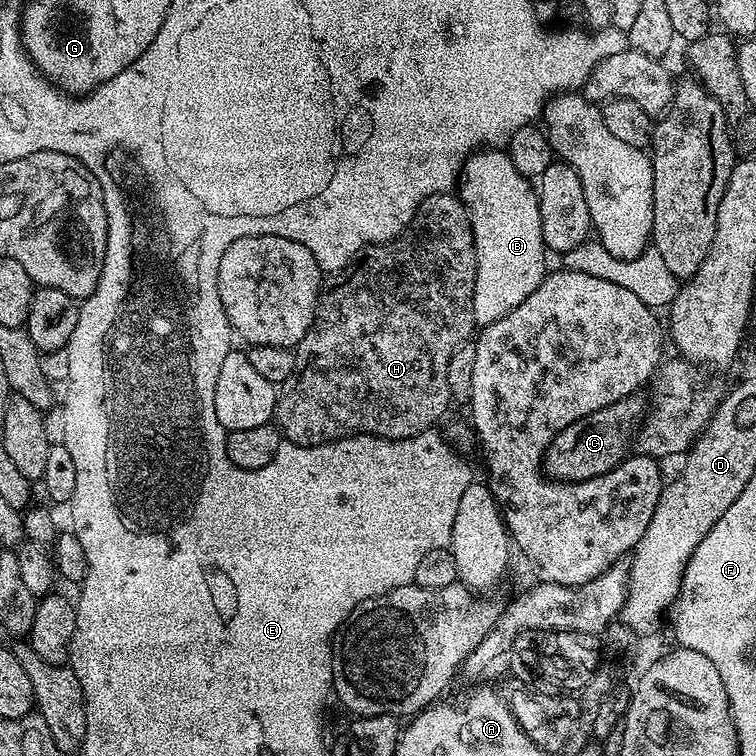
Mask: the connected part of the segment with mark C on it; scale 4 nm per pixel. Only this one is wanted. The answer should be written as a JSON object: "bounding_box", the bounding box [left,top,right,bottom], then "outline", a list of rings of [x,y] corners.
{"bounding_box":[542,394,646,483],"outline":[[[633,394],[618,402],[601,405],[593,409],[591,415],[568,424],[560,432],[555,433],[545,447],[545,454],[544,451],[542,454],[544,474],[560,483],[576,483],[604,476],[609,470],[616,468],[629,453],[634,425],[645,415],[646,400],[642,397],[643,395]]]}

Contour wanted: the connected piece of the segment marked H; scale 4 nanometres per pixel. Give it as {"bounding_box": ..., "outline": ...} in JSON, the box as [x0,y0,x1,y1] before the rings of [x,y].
{"bounding_box":[275,194,478,446],"outline":[[[445,194],[431,196],[418,206],[414,218],[401,236],[395,236],[385,244],[370,244],[348,261],[348,265],[340,272],[333,272],[320,285],[318,302],[314,310],[312,325],[307,334],[300,339],[294,351],[294,370],[286,382],[278,386],[276,398],[275,423],[278,425],[283,439],[298,446],[318,446],[341,440],[347,436],[381,436],[384,440],[401,440],[417,436],[435,429],[436,423],[444,416],[448,404],[452,400],[452,391],[448,389],[446,370],[450,366],[450,358],[454,358],[454,350],[473,339],[478,326],[474,322],[474,282],[476,281],[476,247],[474,234],[470,226],[468,211],[459,195]]]}

